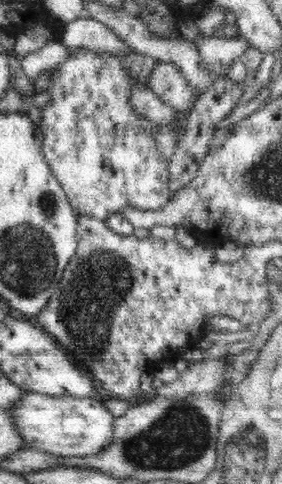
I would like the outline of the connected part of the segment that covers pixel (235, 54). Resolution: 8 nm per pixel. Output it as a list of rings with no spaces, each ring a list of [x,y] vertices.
[[[240,33],[233,38],[195,35],[195,42],[201,55],[201,63],[213,73],[213,81],[228,77],[232,62],[240,59],[243,52],[251,47]]]

